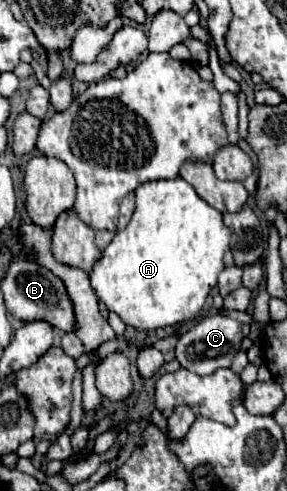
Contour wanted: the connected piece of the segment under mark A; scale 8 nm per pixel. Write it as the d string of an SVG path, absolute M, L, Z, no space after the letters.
M181 177L143 183L137 187L137 207L129 225L115 233L113 241L103 251L103 257L95 263L91 271L91 287L99 301L105 303L107 311L117 313L125 325L139 331L151 331L193 319L203 309L209 291L217 285L229 239L231 231L223 225L221 213L205 203Z

